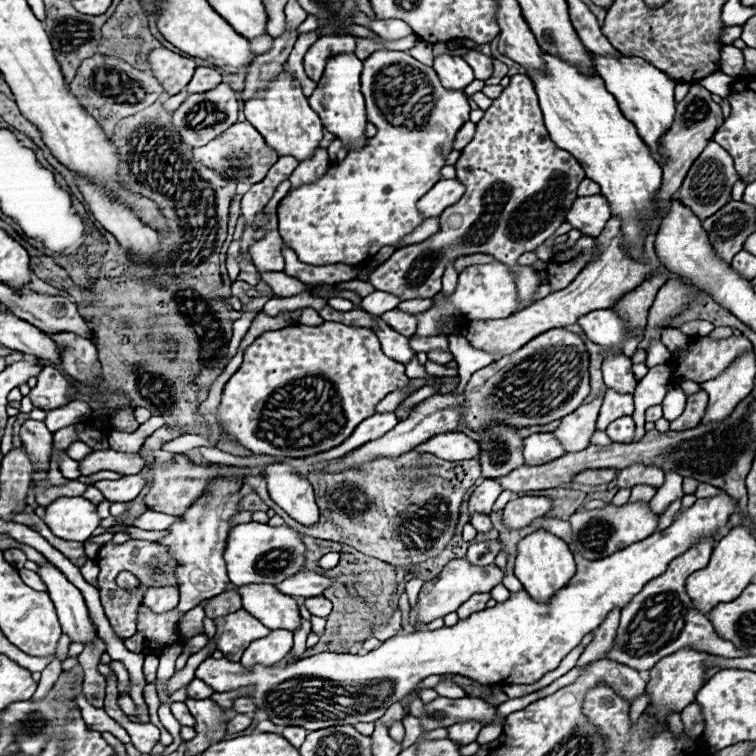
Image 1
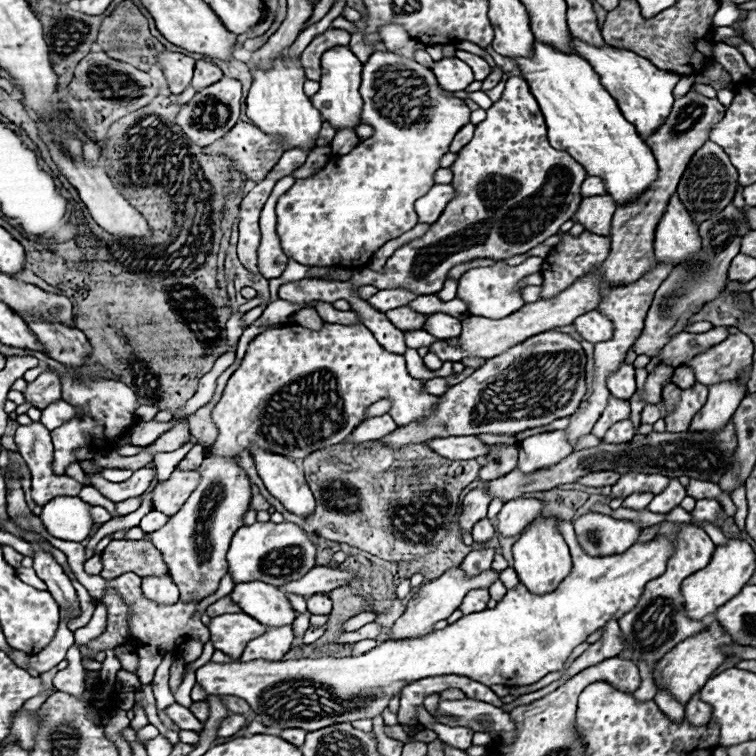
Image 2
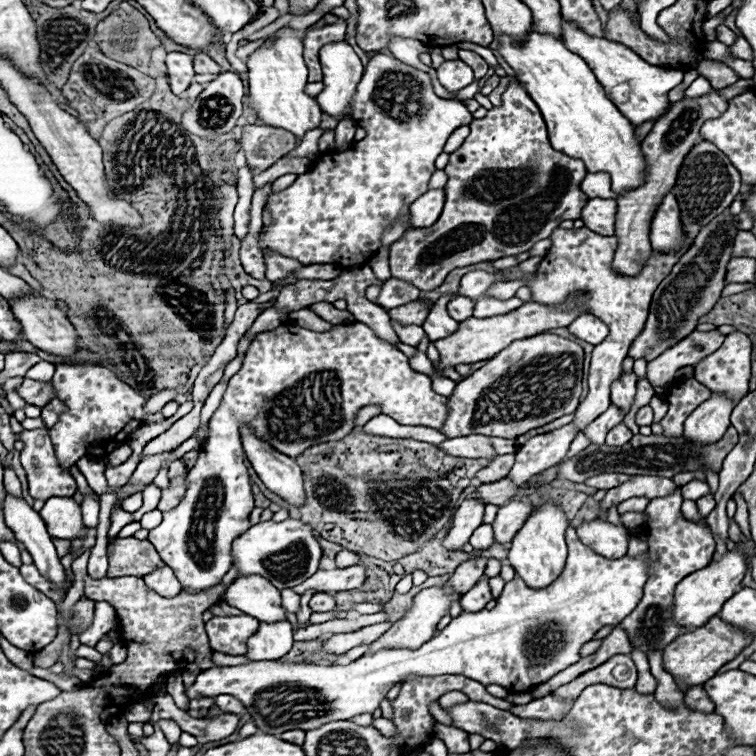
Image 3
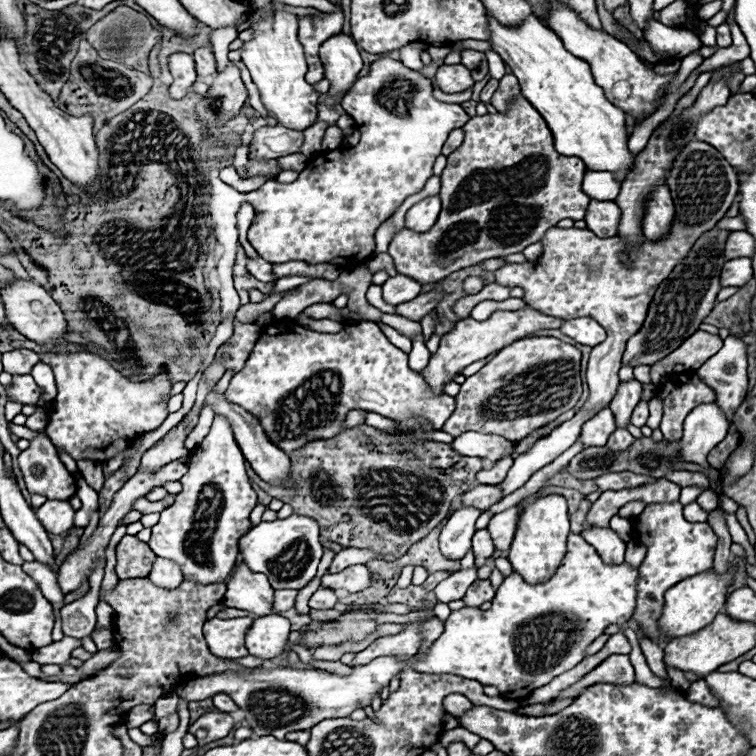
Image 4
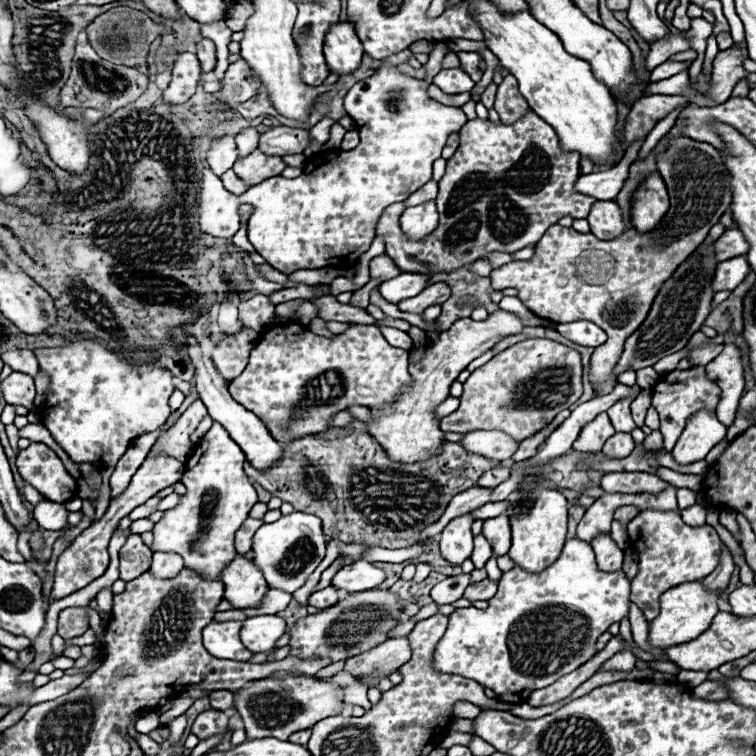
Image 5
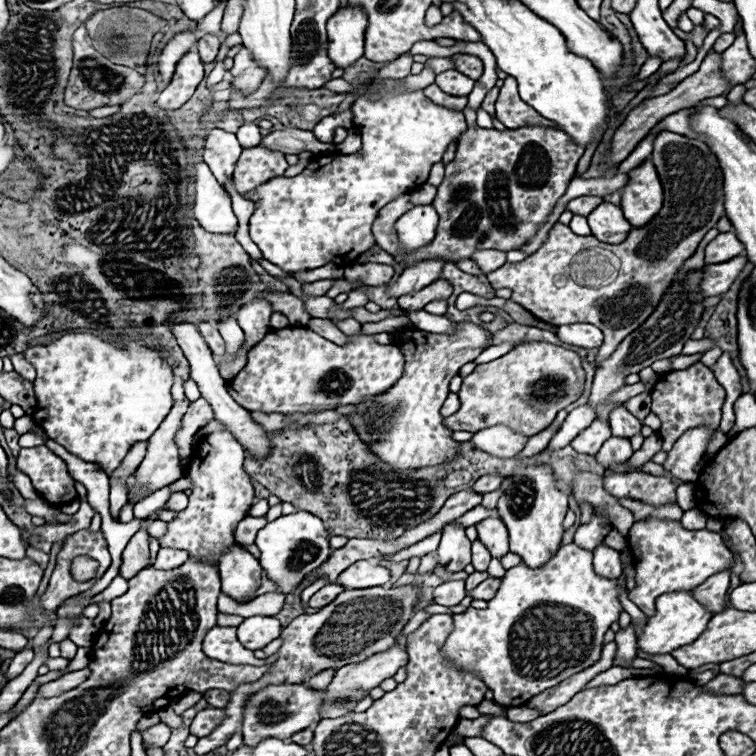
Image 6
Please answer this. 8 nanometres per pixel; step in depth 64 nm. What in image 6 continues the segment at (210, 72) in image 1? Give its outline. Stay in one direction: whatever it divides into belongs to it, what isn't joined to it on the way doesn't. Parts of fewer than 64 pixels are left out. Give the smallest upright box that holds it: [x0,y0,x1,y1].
[196,34,220,64]

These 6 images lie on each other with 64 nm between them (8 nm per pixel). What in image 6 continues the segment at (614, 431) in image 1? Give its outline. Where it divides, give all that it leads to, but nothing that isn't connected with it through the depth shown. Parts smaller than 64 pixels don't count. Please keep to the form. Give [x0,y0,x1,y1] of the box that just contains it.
[596,436,632,468]

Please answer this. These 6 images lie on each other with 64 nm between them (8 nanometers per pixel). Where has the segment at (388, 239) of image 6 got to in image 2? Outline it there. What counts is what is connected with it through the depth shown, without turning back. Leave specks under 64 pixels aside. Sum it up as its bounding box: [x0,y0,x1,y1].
[278,76,586,354]

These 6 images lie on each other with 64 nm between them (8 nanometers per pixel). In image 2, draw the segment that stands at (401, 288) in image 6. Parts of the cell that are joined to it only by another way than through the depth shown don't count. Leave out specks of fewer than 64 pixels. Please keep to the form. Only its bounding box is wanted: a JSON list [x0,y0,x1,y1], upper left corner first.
[368,290,416,312]

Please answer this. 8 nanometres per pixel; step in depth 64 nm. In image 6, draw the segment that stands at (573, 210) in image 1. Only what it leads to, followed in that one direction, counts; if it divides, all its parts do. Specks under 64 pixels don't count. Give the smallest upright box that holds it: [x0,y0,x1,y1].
[588,202,632,244]

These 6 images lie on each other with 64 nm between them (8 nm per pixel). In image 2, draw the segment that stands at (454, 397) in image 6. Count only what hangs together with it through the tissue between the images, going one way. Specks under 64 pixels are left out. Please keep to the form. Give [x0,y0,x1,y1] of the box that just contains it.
[150,324,438,602]

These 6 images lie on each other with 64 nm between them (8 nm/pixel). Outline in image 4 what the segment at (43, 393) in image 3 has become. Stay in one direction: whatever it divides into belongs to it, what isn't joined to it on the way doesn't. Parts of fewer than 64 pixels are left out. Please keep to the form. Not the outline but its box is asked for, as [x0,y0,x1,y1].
[8,376,42,406]

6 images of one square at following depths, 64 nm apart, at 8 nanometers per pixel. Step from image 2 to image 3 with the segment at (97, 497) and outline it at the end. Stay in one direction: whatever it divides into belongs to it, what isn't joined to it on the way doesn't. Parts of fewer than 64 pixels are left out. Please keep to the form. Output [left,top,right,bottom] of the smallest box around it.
[108,506,132,541]

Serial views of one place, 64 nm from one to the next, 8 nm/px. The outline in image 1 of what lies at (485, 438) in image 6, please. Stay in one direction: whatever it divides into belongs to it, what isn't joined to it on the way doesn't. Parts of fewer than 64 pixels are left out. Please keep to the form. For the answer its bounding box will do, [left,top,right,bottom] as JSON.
[414,432,480,462]

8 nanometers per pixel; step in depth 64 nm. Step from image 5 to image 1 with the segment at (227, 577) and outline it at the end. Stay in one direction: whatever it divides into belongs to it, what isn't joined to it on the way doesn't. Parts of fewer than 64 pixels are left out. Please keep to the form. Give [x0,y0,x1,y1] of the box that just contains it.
[238,584,300,632]

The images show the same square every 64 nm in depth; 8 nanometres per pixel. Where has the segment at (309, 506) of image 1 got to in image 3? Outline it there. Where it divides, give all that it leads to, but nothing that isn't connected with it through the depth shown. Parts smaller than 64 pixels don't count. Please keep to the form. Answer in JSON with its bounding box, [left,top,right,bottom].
[242,428,306,506]

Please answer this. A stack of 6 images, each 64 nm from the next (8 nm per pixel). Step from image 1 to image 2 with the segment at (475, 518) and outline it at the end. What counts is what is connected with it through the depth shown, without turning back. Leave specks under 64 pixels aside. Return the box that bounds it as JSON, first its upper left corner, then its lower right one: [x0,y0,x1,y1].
[472,518,494,542]

